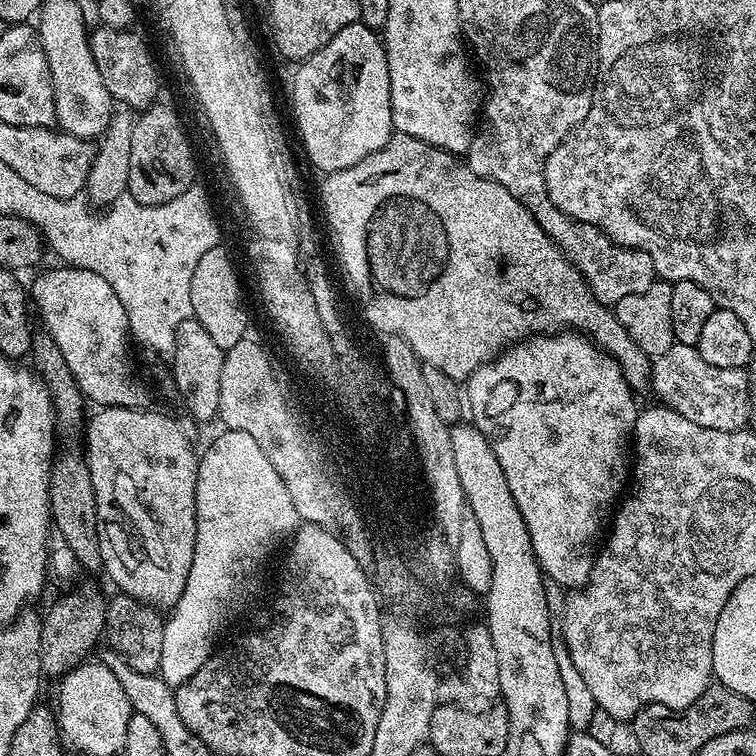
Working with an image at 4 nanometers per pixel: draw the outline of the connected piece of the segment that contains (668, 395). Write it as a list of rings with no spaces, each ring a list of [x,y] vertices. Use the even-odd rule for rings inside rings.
[[[672,344],[666,355],[651,359],[648,386],[663,405],[674,409],[698,426],[734,432],[744,424],[744,397],[747,377],[741,368],[711,366],[695,346]]]

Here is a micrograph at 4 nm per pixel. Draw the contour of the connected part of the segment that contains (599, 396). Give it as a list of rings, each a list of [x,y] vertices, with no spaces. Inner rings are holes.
[[[575,330],[540,334],[513,344],[496,357],[498,366],[490,367],[508,370],[522,360],[534,360],[532,378],[542,374],[544,380],[552,380],[552,390],[544,392],[544,404],[540,404],[540,390],[524,396],[528,426],[512,426],[512,442],[492,448],[525,518],[543,575],[551,583],[580,590],[592,578],[598,548],[588,543],[603,524],[605,527],[613,511],[616,484],[618,488],[616,467],[638,408],[632,405],[633,389],[616,359]]]

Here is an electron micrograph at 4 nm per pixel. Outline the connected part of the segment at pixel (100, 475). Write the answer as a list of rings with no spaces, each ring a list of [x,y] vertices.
[[[105,408],[88,424],[88,473],[96,495],[96,517],[100,520],[100,549],[104,559],[103,571],[117,584],[119,591],[125,596],[133,596],[147,604],[154,604],[161,610],[171,609],[184,592],[186,578],[190,574],[190,566],[194,562],[194,540],[196,538],[196,470],[198,467],[198,452],[192,449],[188,436],[168,416],[153,410],[139,408]]]

